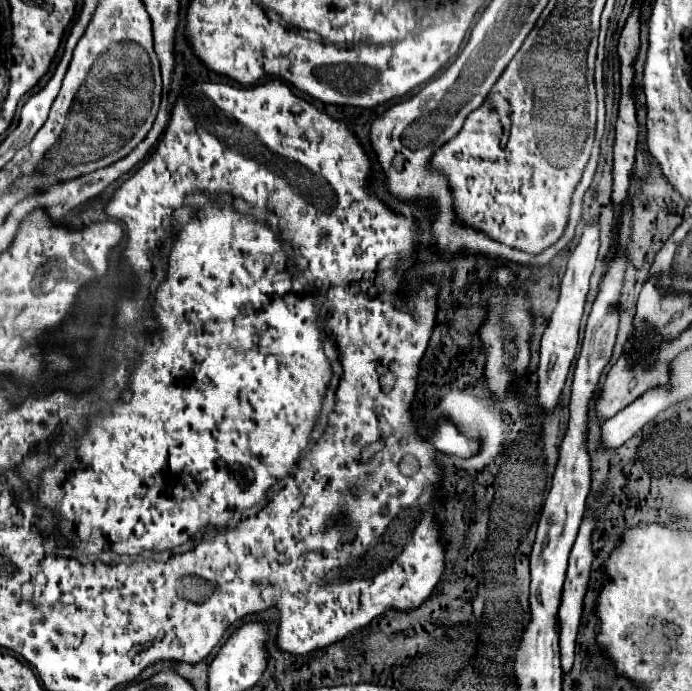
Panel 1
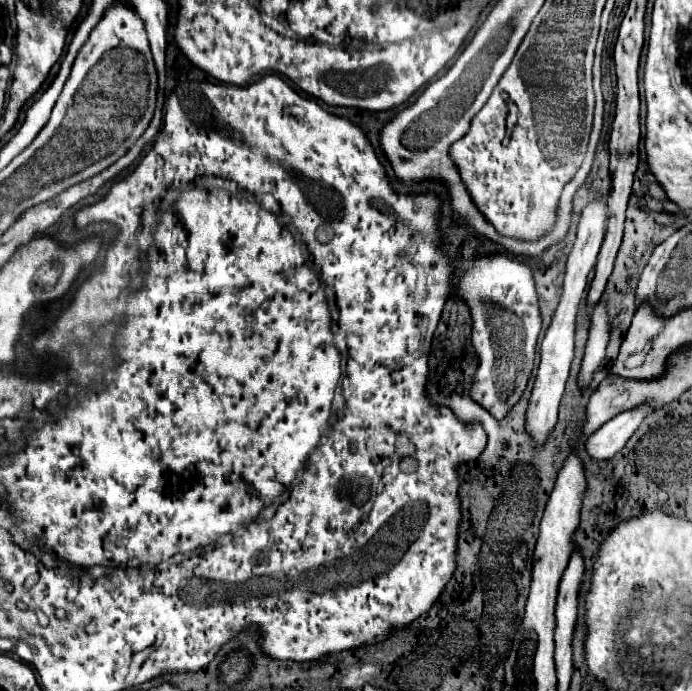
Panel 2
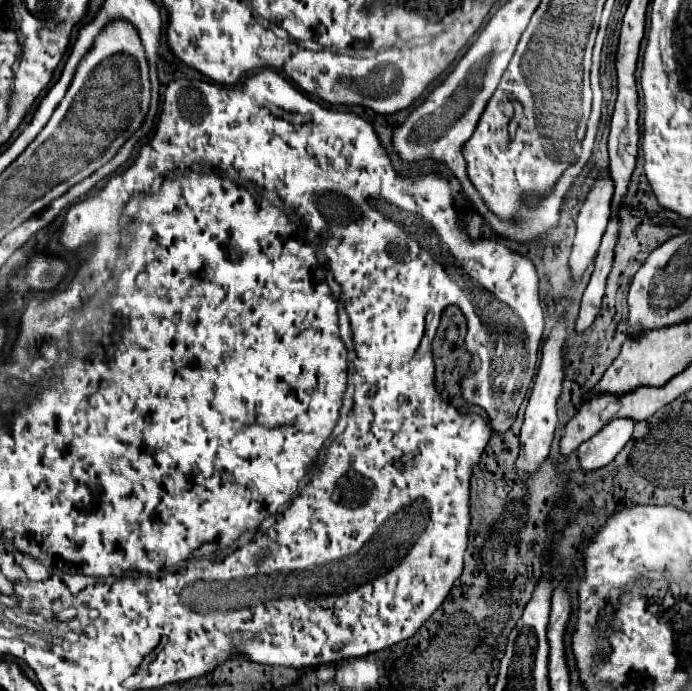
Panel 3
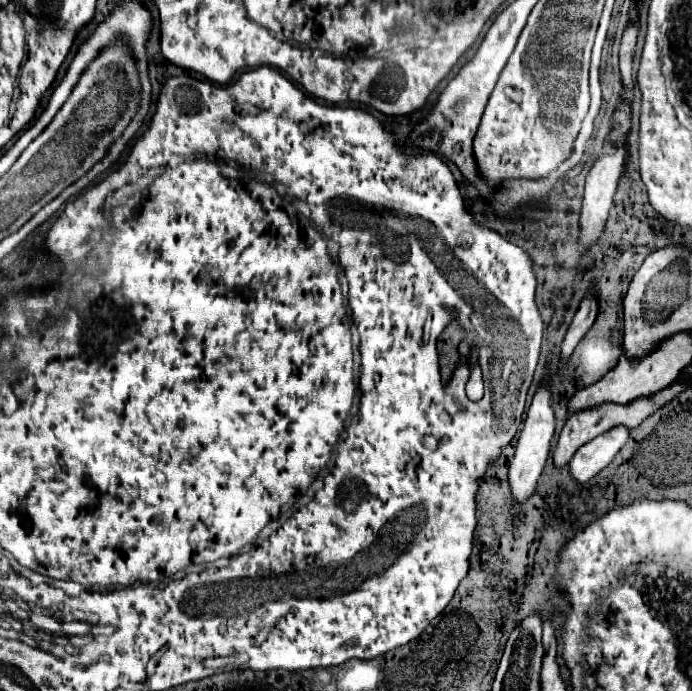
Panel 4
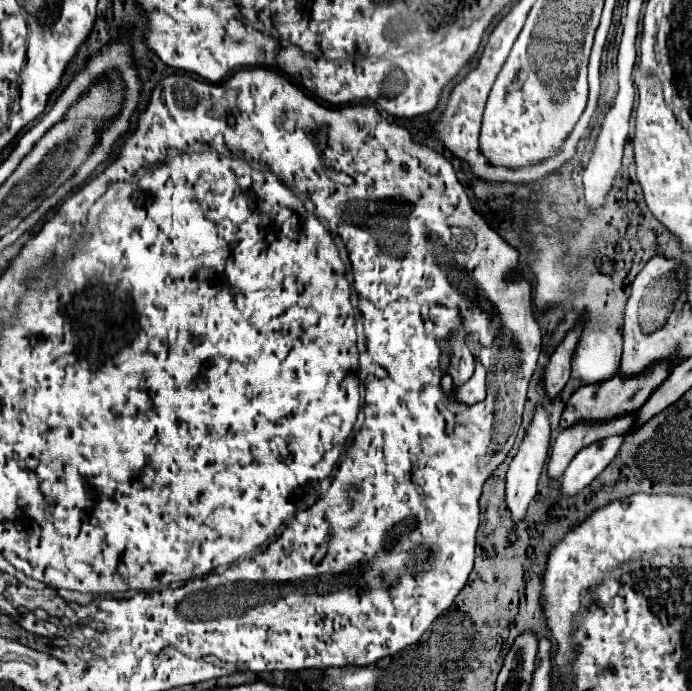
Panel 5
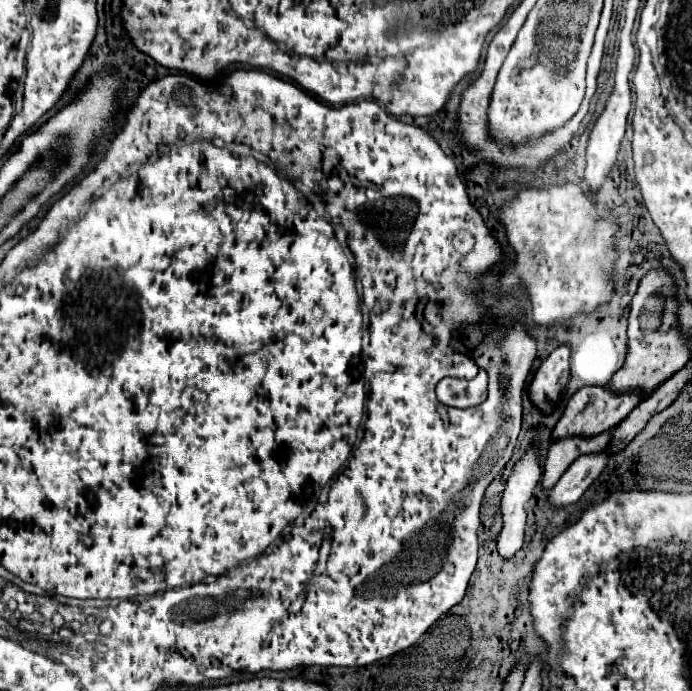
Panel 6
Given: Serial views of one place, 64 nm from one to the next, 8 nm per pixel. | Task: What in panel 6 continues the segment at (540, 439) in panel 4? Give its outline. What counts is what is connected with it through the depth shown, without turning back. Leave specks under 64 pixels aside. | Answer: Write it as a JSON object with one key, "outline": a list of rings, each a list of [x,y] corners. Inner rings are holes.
{"outline":[[[532,446],[514,468],[514,474],[508,478],[506,490],[502,494],[500,512],[502,512],[502,530],[496,538],[498,554],[502,558],[512,558],[524,544],[524,524],[526,510],[524,504],[530,500],[538,480],[540,480],[540,464],[536,446]]]}

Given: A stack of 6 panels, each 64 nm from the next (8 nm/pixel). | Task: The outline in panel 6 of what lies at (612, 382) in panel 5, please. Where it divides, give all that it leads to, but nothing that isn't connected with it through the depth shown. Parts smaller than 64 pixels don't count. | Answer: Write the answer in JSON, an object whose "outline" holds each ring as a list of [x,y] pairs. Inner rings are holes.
{"outline":[[[586,386],[580,388],[566,404],[566,410],[558,424],[552,430],[552,440],[568,438],[568,436],[596,436],[596,432],[606,432],[608,428],[614,428],[624,420],[636,404],[640,404],[642,396],[640,392],[626,392],[626,394],[614,394],[604,386]]]}

